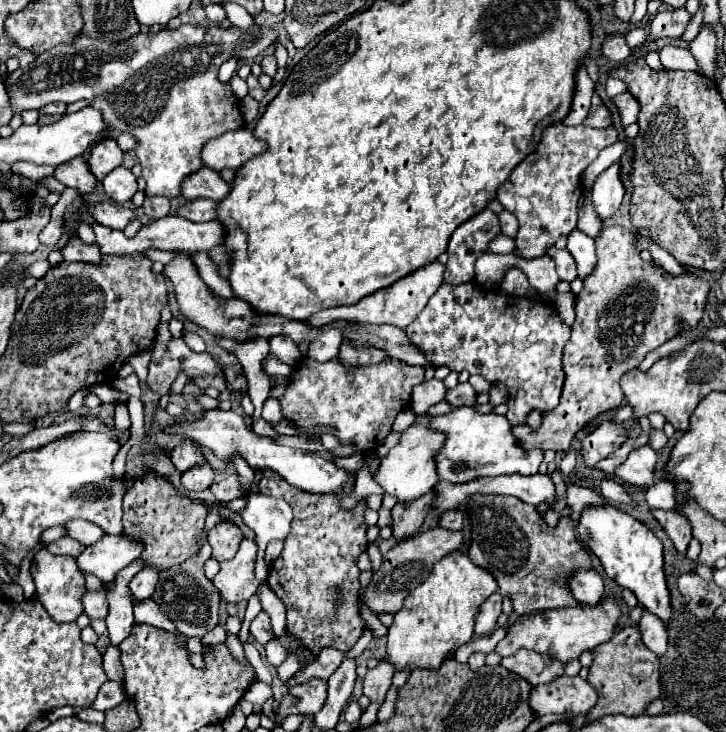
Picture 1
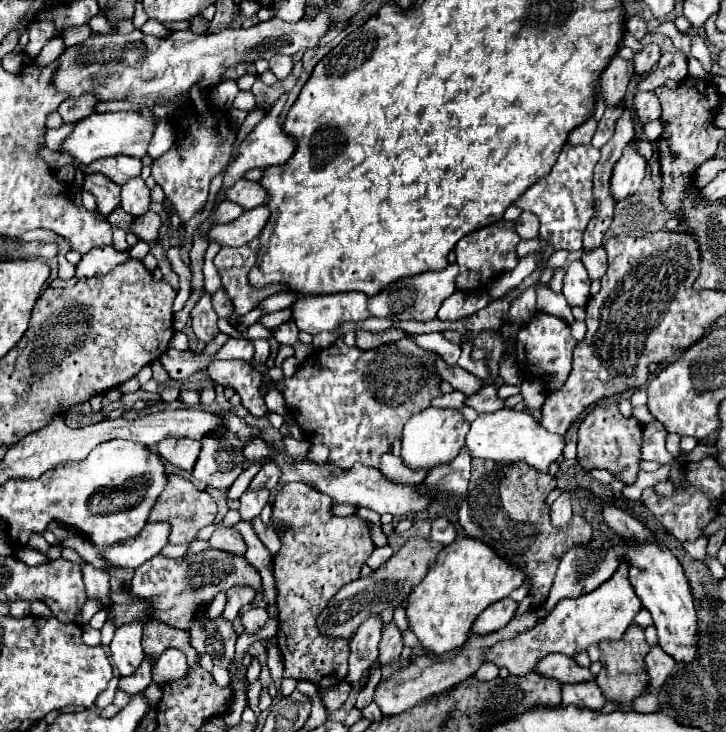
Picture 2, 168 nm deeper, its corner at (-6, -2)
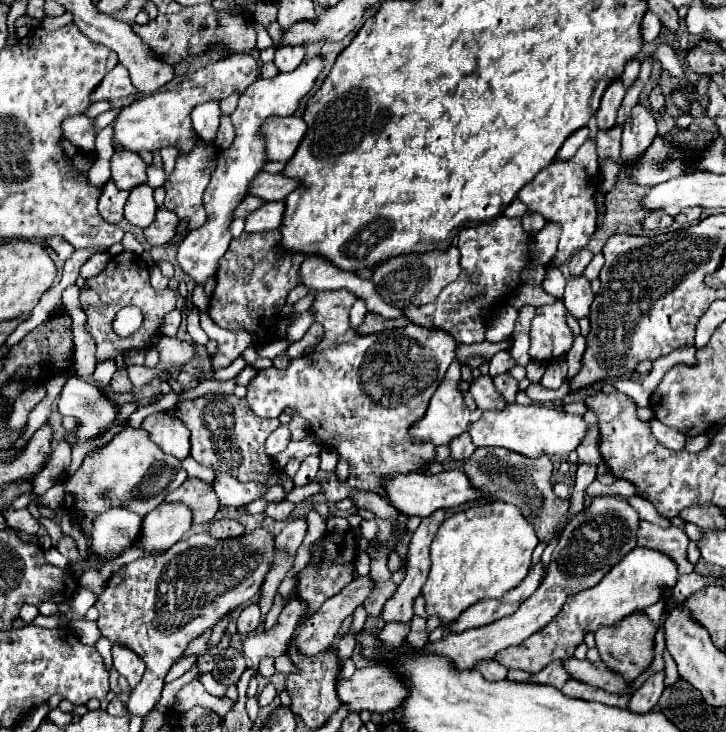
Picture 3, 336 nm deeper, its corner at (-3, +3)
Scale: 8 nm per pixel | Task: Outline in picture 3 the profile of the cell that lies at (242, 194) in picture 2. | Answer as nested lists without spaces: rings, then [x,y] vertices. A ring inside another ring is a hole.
[[[262,171],[252,179],[252,185],[248,185],[248,193],[264,201],[282,201],[298,185],[300,185],[298,181],[288,179],[284,175],[272,175]]]

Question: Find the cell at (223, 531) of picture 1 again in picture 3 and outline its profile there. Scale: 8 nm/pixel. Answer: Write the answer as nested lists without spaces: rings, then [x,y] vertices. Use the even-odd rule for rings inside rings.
[[[218,519],[218,521],[210,523],[210,535],[216,539],[240,537],[240,535],[244,535],[244,525],[234,519]]]

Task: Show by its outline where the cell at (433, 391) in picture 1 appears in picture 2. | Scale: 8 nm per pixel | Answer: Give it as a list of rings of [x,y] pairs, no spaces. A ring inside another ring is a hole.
[[[451,392],[451,394],[443,394],[441,398],[435,398],[433,406],[437,408],[463,408],[465,406],[467,396],[463,392]]]

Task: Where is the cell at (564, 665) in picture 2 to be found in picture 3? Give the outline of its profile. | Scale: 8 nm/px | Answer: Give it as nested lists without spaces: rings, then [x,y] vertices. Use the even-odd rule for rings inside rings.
[[[564,659],[564,669],[568,669],[568,675],[572,679],[578,679],[582,683],[588,683],[592,687],[600,687],[606,689],[608,693],[626,693],[628,683],[618,677],[616,673],[612,673],[602,661],[598,663],[590,663],[588,659],[580,661],[580,659]]]

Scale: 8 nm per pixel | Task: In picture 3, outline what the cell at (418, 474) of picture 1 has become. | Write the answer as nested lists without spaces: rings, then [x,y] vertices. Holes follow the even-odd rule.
[[[454,361],[454,363],[450,365],[446,377],[442,379],[440,387],[438,387],[436,393],[432,395],[424,417],[422,417],[420,421],[414,421],[414,423],[412,423],[412,429],[410,429],[412,441],[416,441],[416,443],[420,443],[420,445],[432,443],[434,447],[438,447],[438,445],[448,445],[454,437],[462,435],[462,433],[468,429],[470,411],[468,411],[468,407],[466,407],[464,401],[462,401],[462,395],[460,395],[460,391],[458,391],[458,381],[460,381],[460,363]]]

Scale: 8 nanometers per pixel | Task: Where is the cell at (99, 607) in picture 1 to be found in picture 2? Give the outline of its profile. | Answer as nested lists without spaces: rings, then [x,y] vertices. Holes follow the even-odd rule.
[[[89,562],[81,564],[81,572],[83,572],[87,596],[99,598],[103,602],[103,608],[109,610],[109,606],[111,606],[111,602],[109,602],[109,572],[103,568],[95,568]]]

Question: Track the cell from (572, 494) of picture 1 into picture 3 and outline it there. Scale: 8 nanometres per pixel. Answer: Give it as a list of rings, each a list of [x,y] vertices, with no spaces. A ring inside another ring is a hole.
[[[640,521],[640,531],[638,531],[638,545],[642,547],[650,547],[650,549],[658,549],[660,553],[668,555],[676,567],[680,575],[692,573],[692,563],[686,557],[686,547],[688,547],[688,537],[682,529],[678,527],[656,527],[652,523]]]

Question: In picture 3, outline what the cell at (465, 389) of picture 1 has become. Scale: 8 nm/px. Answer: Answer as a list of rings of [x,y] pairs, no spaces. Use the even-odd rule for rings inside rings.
[[[506,373],[496,375],[492,381],[494,381],[494,385],[496,385],[496,391],[504,397],[504,401],[506,401],[506,403],[514,403],[514,397],[516,397],[516,393],[518,393],[518,381],[512,379],[512,377],[506,375]]]

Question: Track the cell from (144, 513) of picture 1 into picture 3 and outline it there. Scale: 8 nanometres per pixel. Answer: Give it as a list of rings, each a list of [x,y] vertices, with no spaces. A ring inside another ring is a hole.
[[[192,477],[188,481],[184,481],[184,485],[180,485],[176,491],[168,493],[168,497],[164,501],[188,505],[192,509],[194,525],[212,521],[220,507],[214,489],[208,483],[204,483],[200,479],[192,479]]]

